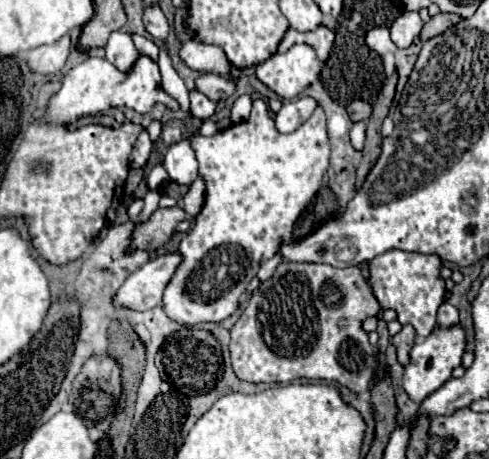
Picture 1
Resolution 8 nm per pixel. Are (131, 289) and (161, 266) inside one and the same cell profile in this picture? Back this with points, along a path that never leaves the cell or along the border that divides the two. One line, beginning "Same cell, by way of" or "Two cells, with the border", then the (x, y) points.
Same cell, by way of (143, 277)

